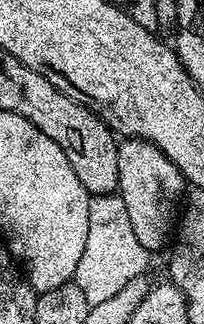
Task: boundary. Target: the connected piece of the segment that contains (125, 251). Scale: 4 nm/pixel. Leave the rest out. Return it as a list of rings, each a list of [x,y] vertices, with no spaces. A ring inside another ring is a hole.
[[[119,193],[97,194],[89,201],[88,207],[90,228],[86,228],[86,249],[82,252],[82,260],[78,260],[74,281],[78,288],[82,288],[82,296],[86,296],[88,303],[95,304],[127,290],[133,280],[145,273],[150,253],[138,244]]]

